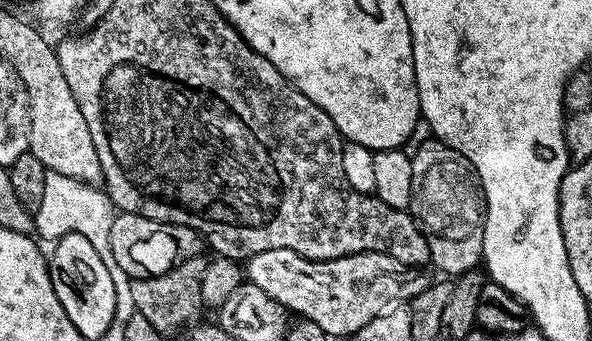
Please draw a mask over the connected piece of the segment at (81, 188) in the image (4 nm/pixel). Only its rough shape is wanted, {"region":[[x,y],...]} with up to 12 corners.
{"region":[[47,173],[34,230],[90,240],[104,262],[114,206],[105,191]]}

